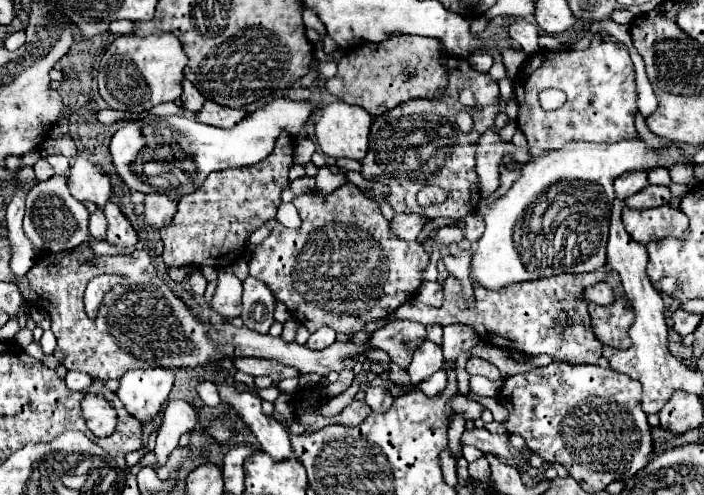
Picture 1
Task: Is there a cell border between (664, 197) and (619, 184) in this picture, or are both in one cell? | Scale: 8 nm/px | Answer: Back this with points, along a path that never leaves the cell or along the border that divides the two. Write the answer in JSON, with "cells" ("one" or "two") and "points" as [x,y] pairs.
{"cells":"two","points":[[625,202],[627,198],[635,195],[638,191],[642,191],[649,184]]}

